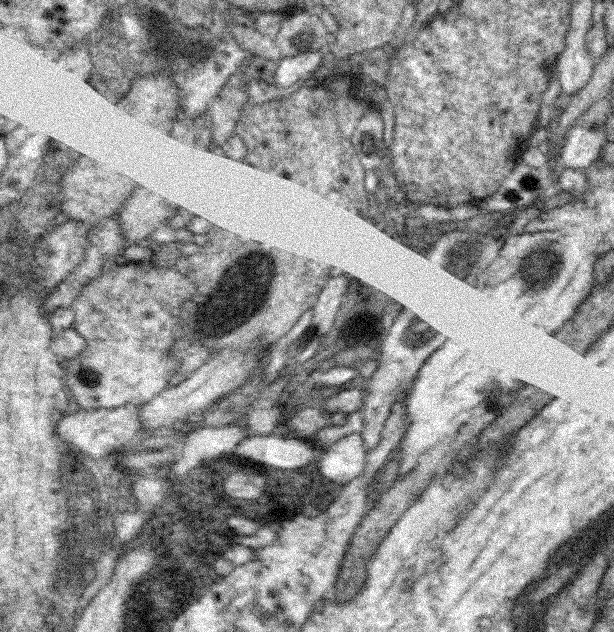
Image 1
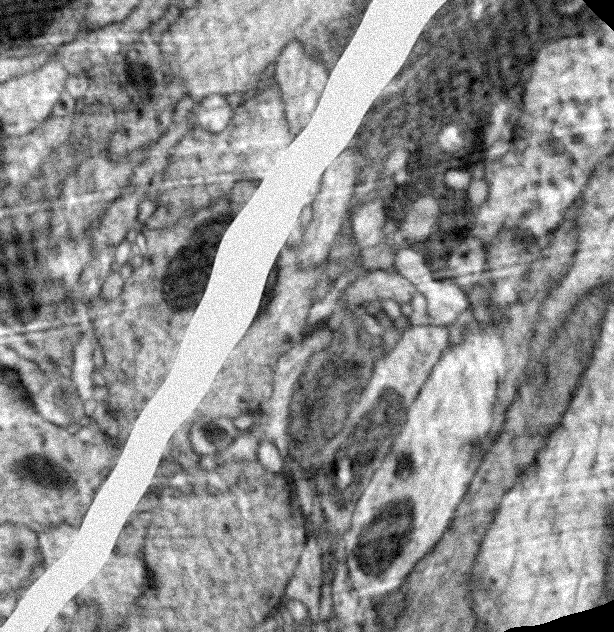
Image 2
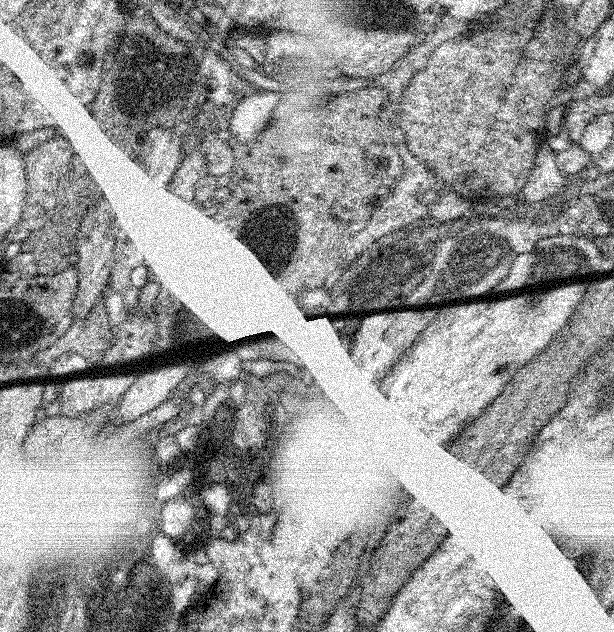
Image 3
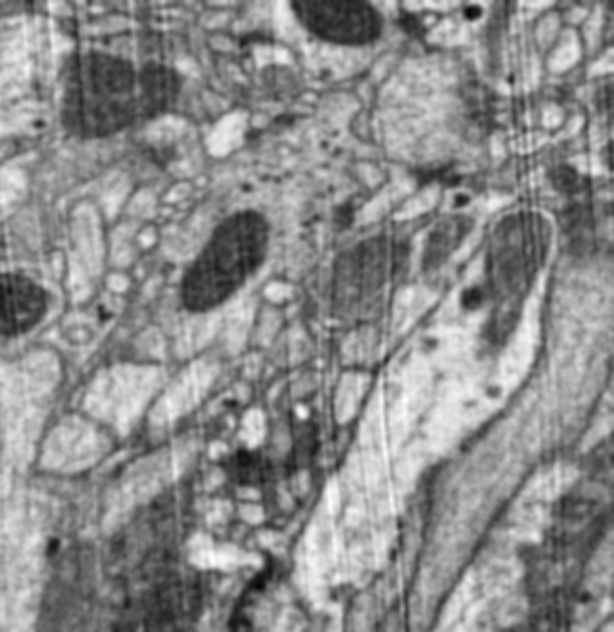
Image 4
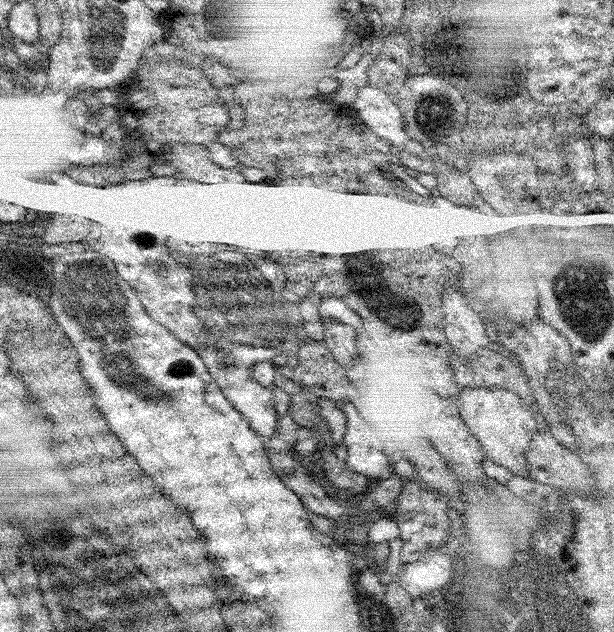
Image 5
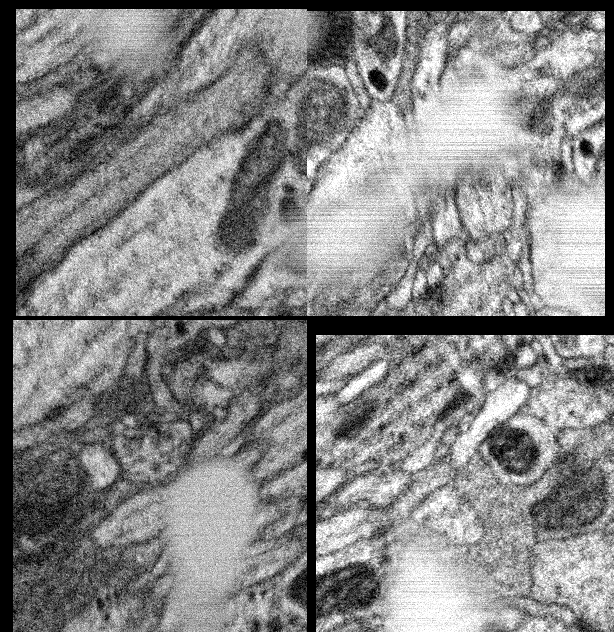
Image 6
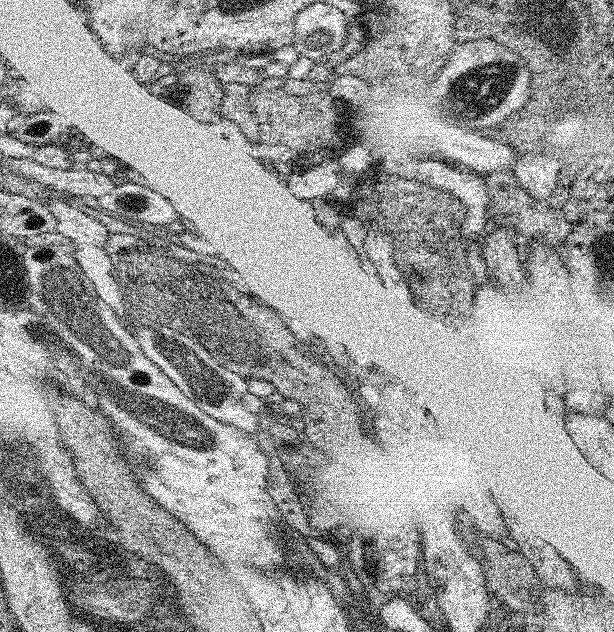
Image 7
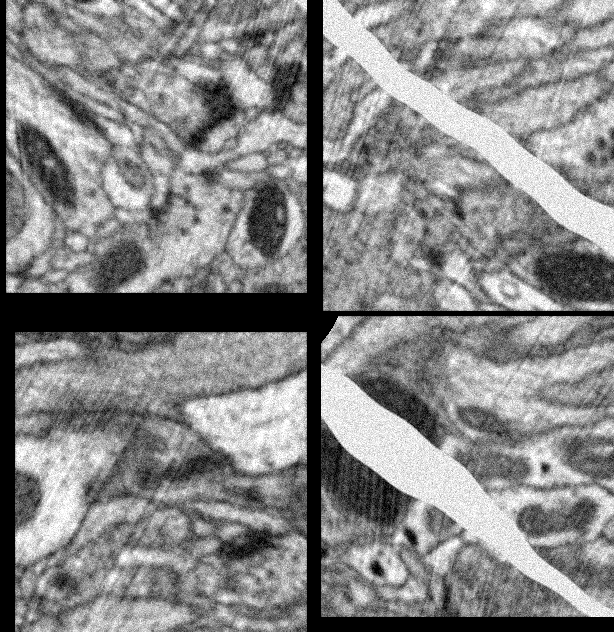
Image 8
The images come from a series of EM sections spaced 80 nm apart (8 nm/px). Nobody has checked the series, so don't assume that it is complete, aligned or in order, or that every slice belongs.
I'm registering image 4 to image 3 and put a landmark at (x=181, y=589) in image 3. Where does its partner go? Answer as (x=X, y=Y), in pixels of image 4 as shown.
(x=227, y=574)

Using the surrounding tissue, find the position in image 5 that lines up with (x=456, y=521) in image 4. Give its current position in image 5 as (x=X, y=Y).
(x=165, y=538)

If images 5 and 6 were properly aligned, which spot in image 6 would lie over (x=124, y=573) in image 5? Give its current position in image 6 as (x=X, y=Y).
(x=74, y=159)

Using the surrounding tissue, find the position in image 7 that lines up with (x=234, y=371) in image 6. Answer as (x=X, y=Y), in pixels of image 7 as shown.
(x=330, y=466)

